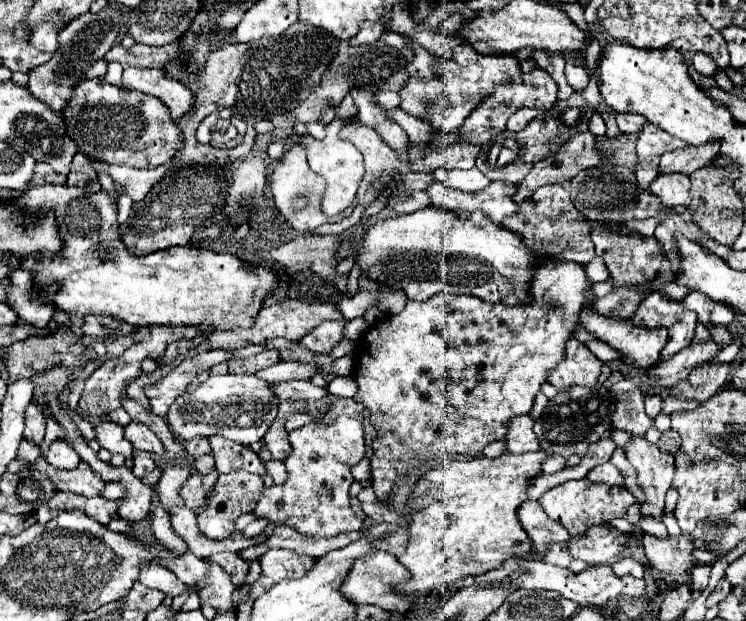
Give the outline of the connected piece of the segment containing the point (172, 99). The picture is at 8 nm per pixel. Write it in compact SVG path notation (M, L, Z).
M125 68L123 84L129 90L139 90L145 94L153 94L163 100L173 118L183 116L193 106L193 94L173 78L167 78L163 70L141 70L141 68Z

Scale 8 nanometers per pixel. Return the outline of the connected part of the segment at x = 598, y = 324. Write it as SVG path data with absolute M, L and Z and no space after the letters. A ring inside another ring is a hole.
M583 306L579 322L597 338L613 346L623 354L623 360L639 370L647 370L651 364L659 362L659 352L667 342L667 330L643 330L633 328L629 320L617 322L599 316L589 308Z

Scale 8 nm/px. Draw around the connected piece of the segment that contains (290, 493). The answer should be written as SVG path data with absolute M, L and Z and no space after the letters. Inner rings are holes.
M339 416L331 424L307 424L289 432L289 444L293 450L283 462L287 470L285 484L263 488L253 514L317 538L333 538L343 532L361 530L363 518L353 512L349 496L349 486L355 482L351 468L365 456L361 420L357 416Z

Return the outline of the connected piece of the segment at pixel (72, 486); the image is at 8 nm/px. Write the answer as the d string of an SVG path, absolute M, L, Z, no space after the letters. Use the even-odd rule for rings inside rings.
M45 462L45 466L47 466L45 470L47 470L51 484L59 492L75 492L85 498L91 498L91 496L99 496L105 486L105 482L101 482L101 478L97 478L89 470L89 466L85 466L85 462L81 462L75 470L57 470L47 462Z

